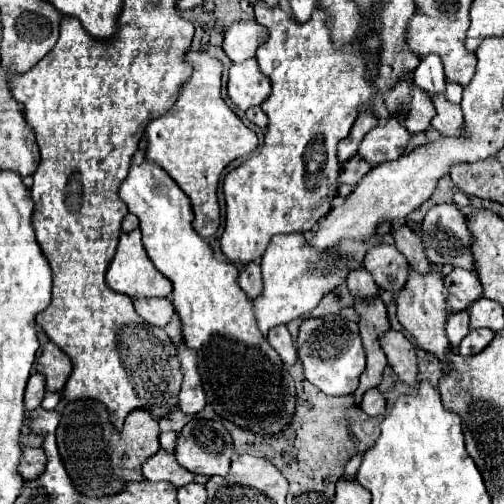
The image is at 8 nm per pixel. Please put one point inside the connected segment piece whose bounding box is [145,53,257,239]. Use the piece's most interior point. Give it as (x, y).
(199, 136)

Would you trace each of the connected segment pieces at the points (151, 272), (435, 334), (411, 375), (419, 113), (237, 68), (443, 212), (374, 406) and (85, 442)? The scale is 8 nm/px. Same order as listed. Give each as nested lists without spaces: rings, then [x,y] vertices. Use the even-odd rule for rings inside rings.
[[[123,233],[117,253],[107,269],[107,285],[133,299],[139,297],[169,297],[171,285],[149,261],[141,239],[131,239],[131,233]]]
[[[435,269],[429,275],[419,275],[417,271],[409,271],[409,281],[403,287],[403,291],[397,297],[397,319],[403,325],[405,331],[409,331],[421,349],[427,349],[429,353],[437,355],[437,359],[449,369],[449,339],[445,333],[445,321],[449,317],[449,309],[447,309],[447,291],[443,285],[443,275]]]
[[[389,331],[385,333],[385,339],[381,341],[381,347],[389,359],[389,365],[399,375],[399,379],[411,387],[419,383],[419,369],[417,369],[417,349],[413,343],[409,343],[403,333]]]
[[[403,79],[389,89],[385,93],[385,103],[393,117],[409,129],[409,133],[427,131],[435,117],[431,99],[413,83],[413,79]]]
[[[247,59],[243,63],[235,63],[229,69],[227,83],[229,99],[241,109],[261,105],[271,93],[271,81],[261,73],[257,59]]]
[[[435,205],[427,211],[423,221],[421,237],[427,245],[427,257],[437,265],[453,265],[465,267],[469,271],[477,271],[473,267],[473,235],[465,227],[465,215],[457,209],[457,205]]]
[[[369,389],[369,391],[363,395],[361,409],[363,409],[367,415],[383,415],[383,413],[385,413],[385,407],[387,407],[387,401],[385,401],[385,397],[381,395],[379,389]]]
[[[75,401],[75,403],[67,403],[63,407],[61,423],[57,429],[57,447],[59,447],[65,469],[71,477],[75,489],[81,495],[87,495],[87,497],[115,495],[115,493],[121,493],[123,485],[129,481],[145,481],[145,477],[141,473],[141,465],[159,449],[159,425],[151,417],[151,413],[145,413],[139,409],[139,411],[129,413],[129,417],[125,419],[123,431],[117,431],[109,421],[105,405],[101,405],[99,401]]]

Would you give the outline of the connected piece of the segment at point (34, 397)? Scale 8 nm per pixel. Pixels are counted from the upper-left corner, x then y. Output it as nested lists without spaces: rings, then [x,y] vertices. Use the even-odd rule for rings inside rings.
[[[33,373],[27,381],[27,389],[25,389],[25,409],[33,411],[41,405],[45,395],[45,377],[41,373]]]

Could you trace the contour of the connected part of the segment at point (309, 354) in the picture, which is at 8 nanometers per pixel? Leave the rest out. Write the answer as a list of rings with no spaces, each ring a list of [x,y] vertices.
[[[341,315],[309,317],[299,327],[297,353],[305,369],[305,377],[327,395],[351,395],[359,385],[359,375],[365,369],[365,349],[359,337],[359,325]]]

